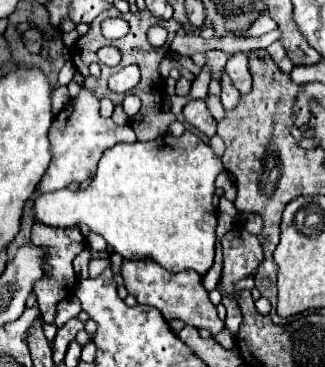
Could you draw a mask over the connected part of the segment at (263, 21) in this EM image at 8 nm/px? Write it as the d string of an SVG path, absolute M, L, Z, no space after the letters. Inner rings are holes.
M259 16L255 22L251 22L251 26L245 30L245 32L235 32L237 36L243 36L243 38L249 38L249 36L261 36L261 34L267 34L275 30L275 22L269 18L269 16Z

